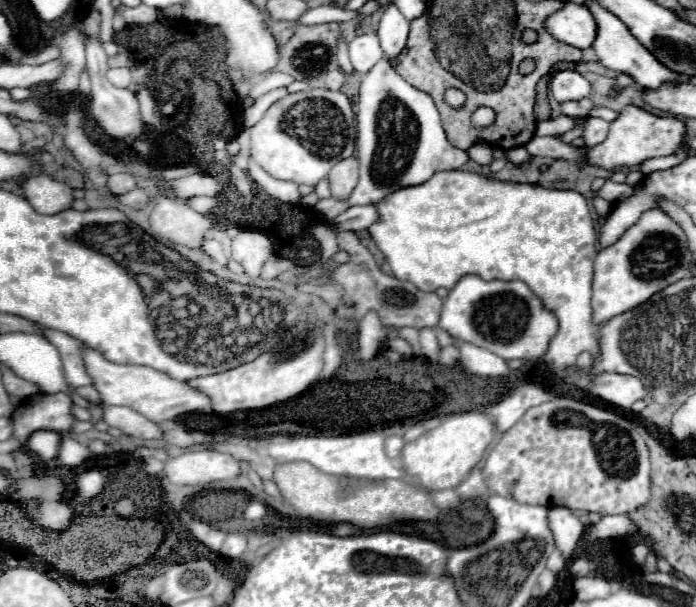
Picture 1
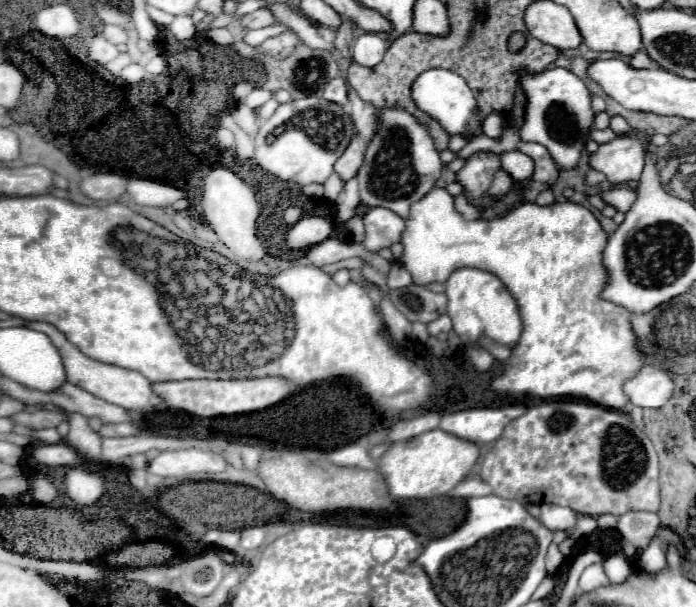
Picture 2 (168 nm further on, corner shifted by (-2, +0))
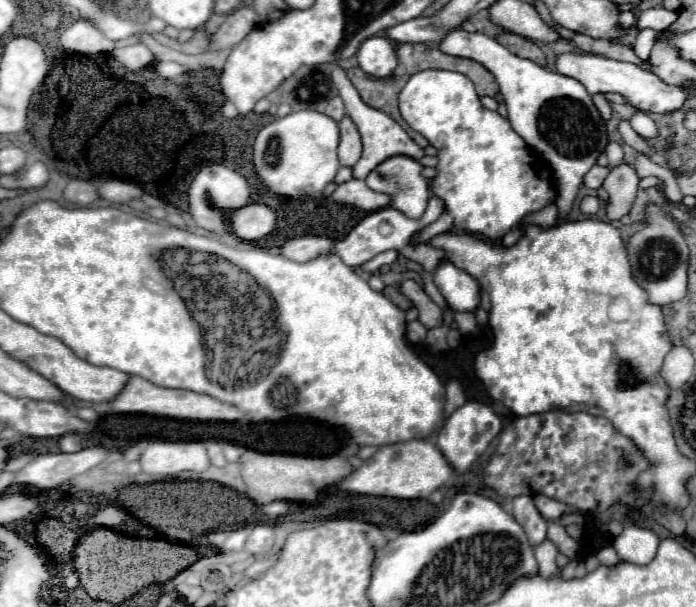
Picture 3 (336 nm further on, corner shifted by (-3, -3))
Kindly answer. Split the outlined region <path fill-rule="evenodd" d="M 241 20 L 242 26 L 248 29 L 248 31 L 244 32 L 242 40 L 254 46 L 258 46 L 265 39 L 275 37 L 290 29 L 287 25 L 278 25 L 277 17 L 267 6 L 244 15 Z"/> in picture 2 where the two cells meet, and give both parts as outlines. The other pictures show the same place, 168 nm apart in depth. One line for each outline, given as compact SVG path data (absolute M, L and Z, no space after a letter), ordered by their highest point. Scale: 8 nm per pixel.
M267 6L259 8L256 12L244 15L241 20L242 26L248 30L262 29L278 23L277 17L275 17L273 11L268 9Z
M276 24L262 29L248 30L244 32L242 40L250 45L258 46L265 39L275 37L289 29L287 25Z

